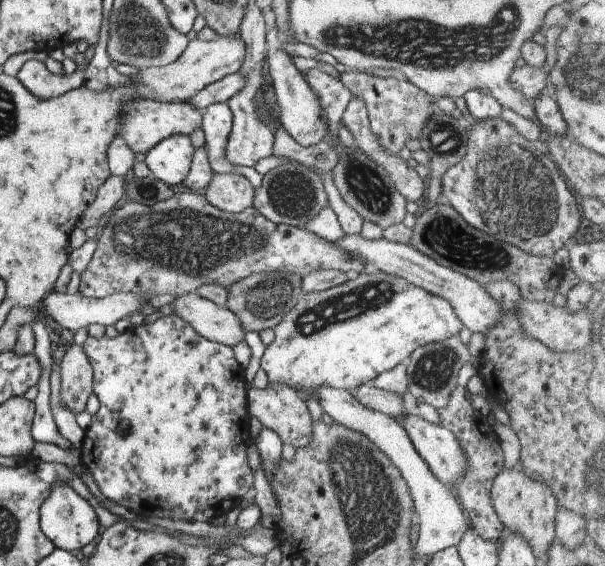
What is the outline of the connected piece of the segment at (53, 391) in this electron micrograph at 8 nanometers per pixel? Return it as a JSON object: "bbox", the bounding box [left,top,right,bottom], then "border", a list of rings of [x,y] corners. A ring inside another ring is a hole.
{"bbox":[49,362,83,449],"border":[[[52,362],[52,367],[50,367],[49,383],[50,383],[50,393],[49,393],[49,406],[51,409],[51,414],[58,429],[58,433],[67,439],[74,449],[80,449],[82,445],[83,429],[79,428],[74,420],[74,413],[70,413],[64,406],[60,404],[60,373],[59,364]]]}

